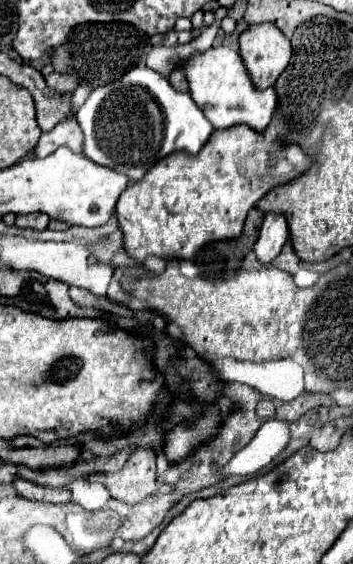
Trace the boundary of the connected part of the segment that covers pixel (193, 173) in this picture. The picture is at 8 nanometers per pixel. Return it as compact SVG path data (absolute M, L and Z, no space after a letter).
M276 111L272 123L266 127L266 133L258 133L246 125L216 129L214 135L210 135L206 147L198 151L198 155L186 155L184 151L178 151L158 161L142 181L126 187L116 203L118 221L124 231L126 253L138 261L144 261L150 255L162 259L192 259L192 255L210 241L238 237L242 233L246 213L256 205L258 199L262 199L274 187L294 181L314 163L314 159L308 157L299 146L286 143L286 131L286 119Z

